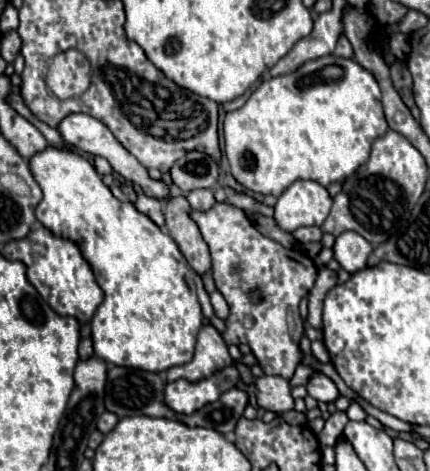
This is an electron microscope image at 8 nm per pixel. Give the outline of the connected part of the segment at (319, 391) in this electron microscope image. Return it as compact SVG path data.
M316 373L310 383L306 385L308 389L308 395L314 397L316 401L322 401L322 403L334 403L338 397L340 397L340 391L338 387L332 383L332 379L328 379L326 375L322 373Z

